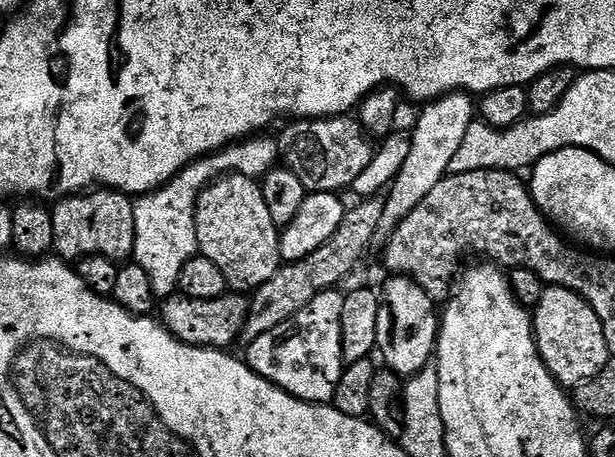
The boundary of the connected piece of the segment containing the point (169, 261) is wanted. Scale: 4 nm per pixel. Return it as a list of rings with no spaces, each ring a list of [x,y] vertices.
[[[252,135],[244,140],[237,141],[233,145],[226,145],[210,157],[200,157],[198,161],[192,161],[171,181],[165,182],[162,189],[154,189],[151,193],[144,193],[135,201],[135,252],[133,254],[134,264],[145,267],[149,271],[149,279],[153,282],[153,291],[156,298],[162,299],[171,296],[179,288],[179,276],[189,263],[199,253],[197,243],[197,223],[195,222],[195,208],[199,197],[214,181],[223,177],[230,177],[231,174],[245,175],[249,179],[259,181],[269,170],[280,164],[279,143],[271,135]]]

